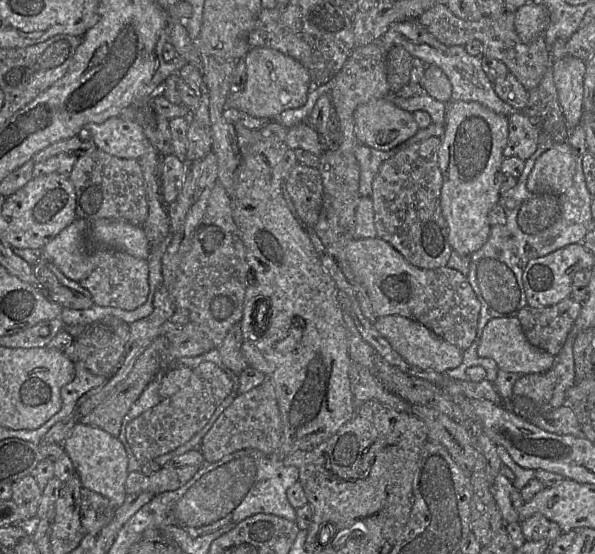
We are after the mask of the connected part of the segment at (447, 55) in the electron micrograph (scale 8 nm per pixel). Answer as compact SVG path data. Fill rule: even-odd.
M408 19L402 22L397 22L392 24L391 26L388 27L387 31L374 43L378 44L380 47L383 47L385 50L389 50L391 47L393 46L401 46L404 49L406 49L410 55L413 58L419 58L425 65L435 65L437 67L439 67L447 76L448 80L451 83L451 87L452 87L452 93L451 93L451 101L453 102L457 102L457 101L464 101L464 102L478 102L480 104L482 104L483 106L489 108L490 110L494 111L497 114L503 115L505 117L510 116L511 114L515 113L515 112L522 112L522 111L517 111L516 109L514 109L512 106L508 105L507 103L505 103L504 101L502 101L494 92L494 88L493 88L493 84L488 80L487 76L485 75L484 71L482 70L481 67L481 60L479 56L471 56L469 55L464 46L459 46L459 45L455 45L455 46L446 46L444 44L442 44L441 42L439 42L432 34L430 34L420 23L417 19Z

